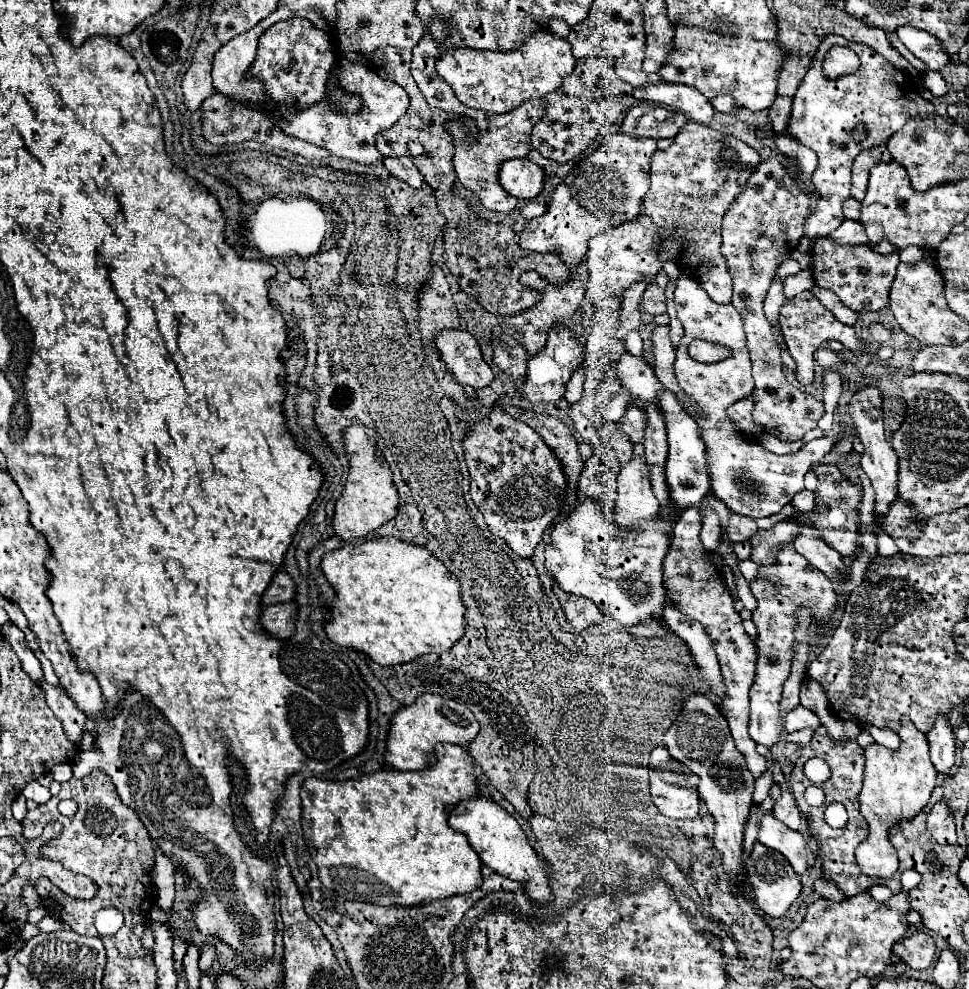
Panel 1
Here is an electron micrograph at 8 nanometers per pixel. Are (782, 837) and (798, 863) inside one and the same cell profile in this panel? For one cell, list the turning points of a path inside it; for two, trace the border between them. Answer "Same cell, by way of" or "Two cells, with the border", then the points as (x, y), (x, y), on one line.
Same cell, by way of (791, 850)

